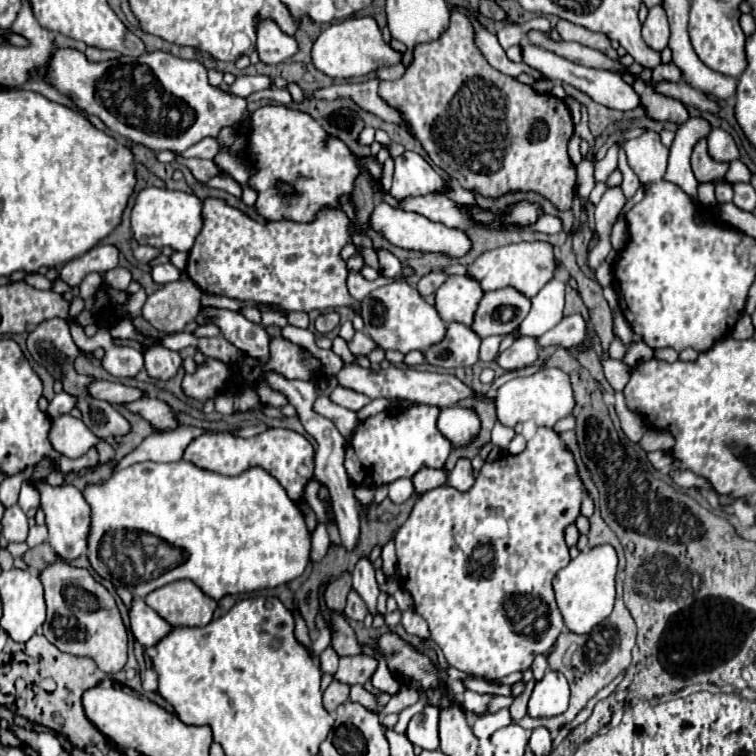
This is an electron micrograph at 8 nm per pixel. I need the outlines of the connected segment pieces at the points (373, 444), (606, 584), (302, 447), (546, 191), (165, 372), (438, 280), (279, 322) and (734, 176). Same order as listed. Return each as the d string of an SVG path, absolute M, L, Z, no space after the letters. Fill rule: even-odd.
M411 405L405 409L385 409L377 415L371 415L363 421L359 421L355 433L347 441L345 447L345 471L347 477L355 487L381 487L387 483L393 483L401 477L413 477L419 469L431 467L441 469L451 453L451 443L439 433L437 429L437 417L441 407L431 405Z
M611 545L591 547L587 553L579 553L569 561L567 567L557 571L553 579L553 589L559 611L563 613L569 631L587 633L613 611L615 573L617 573L617 553Z
M267 429L249 439L235 437L231 433L199 435L189 443L189 447L185 449L185 455L183 455L185 461L189 461L201 469L215 471L215 473L229 475L229 477L241 475L243 471L247 471L251 467L261 467L261 469L269 471L281 483L281 487L287 491L287 495L295 503L305 501L305 487L315 477L313 475L313 469L315 469L313 457L315 457L313 445L303 435L289 431L289 429Z
M453 11L451 13L451 25L449 29L437 39L437 41L431 41L431 43L421 43L415 47L413 51L413 61L411 65L407 67L405 75L401 79L395 79L395 81L381 81L379 85L379 97L395 107L399 111L399 115L403 115L403 121L405 121L405 129L421 143L421 147L425 149L425 153L429 155L429 159L439 167L443 169L449 179L453 181L459 181L459 185L467 191L473 191L473 193L479 193L483 197L489 197L489 199L499 199L503 197L505 193L509 191L523 191L523 193L539 193L543 195L545 199L549 199L559 211L567 211L571 209L571 203L573 203L573 197L575 197L575 191L577 191L577 183L575 183L575 165L571 163L569 155L567 155L567 141L571 139L573 135L573 121L571 121L571 115L569 115L569 109L563 101L559 101L557 97L553 95L539 95L537 91L533 91L529 85L523 85L519 83L515 77L509 77L509 75L503 75L501 71L493 69L487 59L483 57L483 53L479 51L479 47L475 45L475 29L473 29L473 23L469 21L469 17L461 11Z
M155 345L143 353L145 357L145 371L153 379L169 381L181 369L181 355L177 351L165 349L163 345Z
M435 269L435 271L429 271L429 273L425 273L421 279L419 279L419 283L417 283L417 289L419 289L419 293L425 297L425 295L431 295L431 293L435 293L437 289L439 289L439 285L443 285L445 281L447 281L447 273L445 271L441 271L441 269Z
M267 311L267 313L261 313L261 323L263 327L269 327L269 325L277 325L277 327L285 327L287 325L287 319L279 313L273 313L273 311Z
M743 161L729 163L729 171L725 173L727 183L739 183L739 181L749 181L749 179L751 179L751 171L745 167Z

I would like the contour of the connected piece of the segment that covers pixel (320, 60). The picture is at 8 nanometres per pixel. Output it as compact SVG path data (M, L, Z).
M357 17L357 19L343 19L339 23L329 25L313 43L311 59L315 69L333 77L333 79L347 79L347 77L363 77L379 67L395 65L401 61L401 53L391 49L383 37L381 29L377 27L373 17Z

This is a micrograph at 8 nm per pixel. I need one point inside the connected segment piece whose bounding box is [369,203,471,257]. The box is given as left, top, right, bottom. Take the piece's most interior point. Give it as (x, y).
(408, 230)

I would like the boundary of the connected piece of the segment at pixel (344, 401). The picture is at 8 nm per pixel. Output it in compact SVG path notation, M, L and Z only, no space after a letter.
M335 387L333 393L329 395L329 399L331 399L333 403L337 403L337 405L349 409L349 411L359 411L361 407L365 407L365 405L371 401L367 395L361 395L361 393L357 393L357 391L347 389L347 387Z

